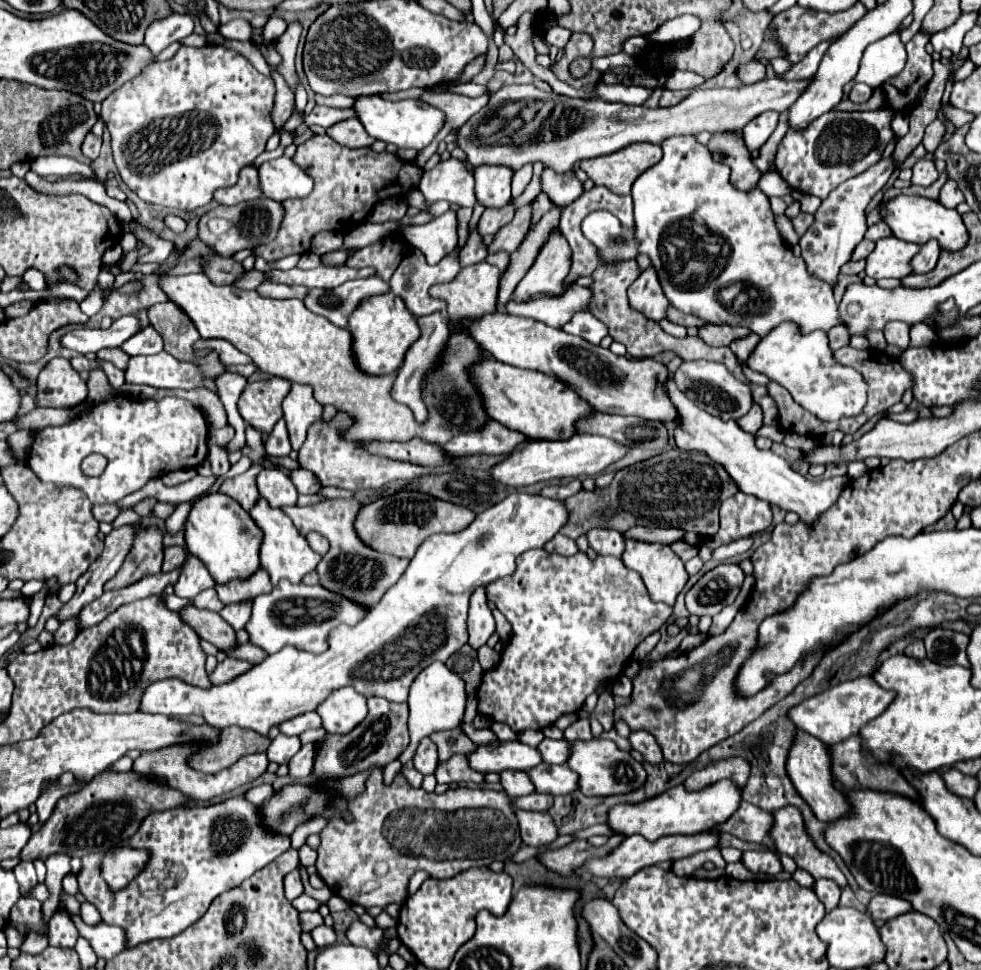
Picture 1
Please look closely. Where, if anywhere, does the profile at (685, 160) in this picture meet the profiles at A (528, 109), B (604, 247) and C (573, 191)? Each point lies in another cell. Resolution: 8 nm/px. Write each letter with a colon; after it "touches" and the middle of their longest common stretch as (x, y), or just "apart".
A: touches (676, 135)
B: touches (636, 238)
C: apart

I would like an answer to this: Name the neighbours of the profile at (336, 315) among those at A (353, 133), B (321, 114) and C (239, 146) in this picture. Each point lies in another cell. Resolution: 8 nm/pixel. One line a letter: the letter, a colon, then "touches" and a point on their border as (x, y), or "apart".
A: apart
B: apart
C: apart

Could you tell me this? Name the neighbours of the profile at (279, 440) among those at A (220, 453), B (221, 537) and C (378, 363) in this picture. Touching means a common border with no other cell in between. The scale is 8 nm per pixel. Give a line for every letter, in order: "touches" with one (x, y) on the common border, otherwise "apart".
A: apart
B: apart
C: apart

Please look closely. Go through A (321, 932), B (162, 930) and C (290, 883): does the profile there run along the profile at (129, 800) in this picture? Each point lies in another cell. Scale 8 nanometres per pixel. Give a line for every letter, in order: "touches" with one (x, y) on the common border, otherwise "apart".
A: apart
B: touches (148, 815)
C: apart

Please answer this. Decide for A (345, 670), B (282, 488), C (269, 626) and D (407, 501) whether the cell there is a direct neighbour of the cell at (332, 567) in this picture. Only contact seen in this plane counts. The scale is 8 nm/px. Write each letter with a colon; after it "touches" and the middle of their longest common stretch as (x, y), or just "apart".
A: touches (390, 587)
B: touches (288, 506)
C: touches (342, 596)
D: touches (370, 545)

